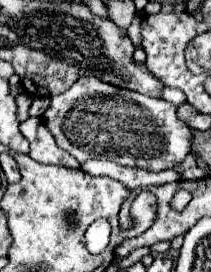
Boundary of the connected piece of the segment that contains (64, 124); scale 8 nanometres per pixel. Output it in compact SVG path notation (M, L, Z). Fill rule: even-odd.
M82 76L66 92L52 96L42 122L52 132L56 144L72 154L78 162L106 158L124 166L138 166L152 172L180 164L190 152L192 140L188 126L176 116L174 104L114 84L110 84L108 94L108 84L94 76ZM108 124L110 136L96 136L108 134Z

